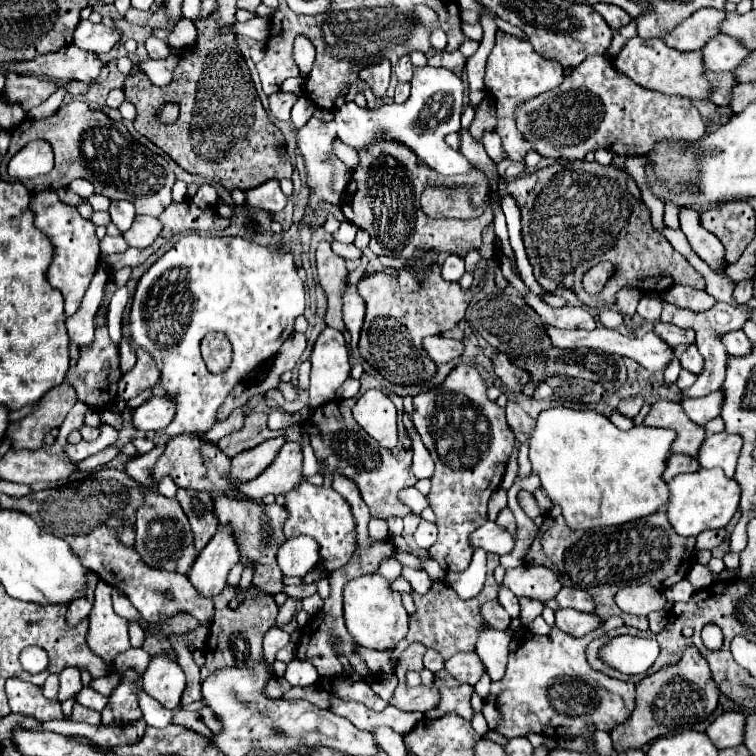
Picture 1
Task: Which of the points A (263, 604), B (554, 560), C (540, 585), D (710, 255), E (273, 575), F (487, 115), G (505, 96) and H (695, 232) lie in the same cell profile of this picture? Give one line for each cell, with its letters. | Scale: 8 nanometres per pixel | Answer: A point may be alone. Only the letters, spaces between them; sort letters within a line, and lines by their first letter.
A
B
C
D H
E
F
G

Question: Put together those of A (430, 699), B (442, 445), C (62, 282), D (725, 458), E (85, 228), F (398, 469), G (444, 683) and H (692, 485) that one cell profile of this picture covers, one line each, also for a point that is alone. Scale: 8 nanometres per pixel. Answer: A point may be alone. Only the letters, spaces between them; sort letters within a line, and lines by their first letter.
A
B
C E
D
F
G
H

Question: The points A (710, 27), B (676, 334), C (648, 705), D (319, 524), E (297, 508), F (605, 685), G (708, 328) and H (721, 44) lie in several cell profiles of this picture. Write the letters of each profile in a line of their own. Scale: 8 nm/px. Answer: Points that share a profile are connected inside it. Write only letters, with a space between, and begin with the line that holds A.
A
B
C
D E
F
G
H

